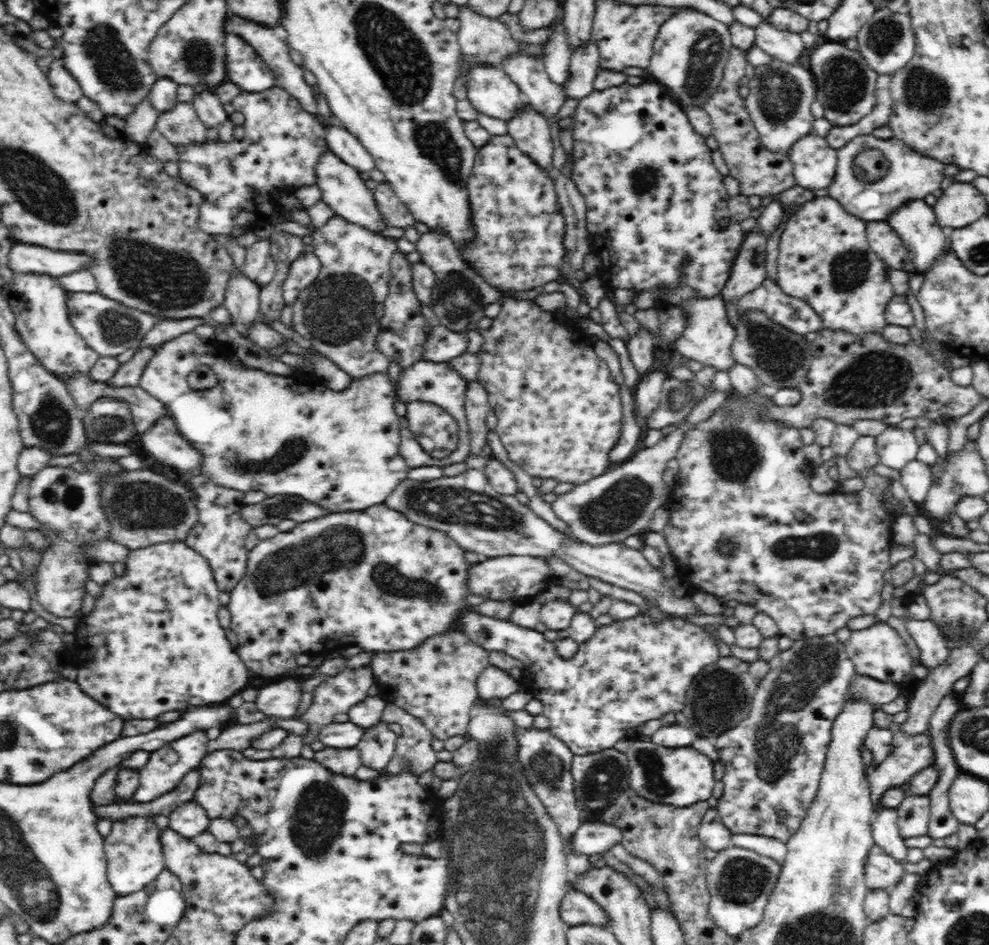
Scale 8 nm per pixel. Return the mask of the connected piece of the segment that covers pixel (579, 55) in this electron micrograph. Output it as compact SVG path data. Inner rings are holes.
M591 40L584 47L581 47L580 50L574 50L569 62L570 77L566 80L566 84L561 86L566 99L580 100L590 96L595 90L594 78L596 78L596 72L598 72L599 68L599 48L596 46L596 43Z

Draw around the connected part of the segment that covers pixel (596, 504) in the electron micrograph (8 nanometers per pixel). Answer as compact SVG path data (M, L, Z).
M672 430L650 448L636 450L628 462L558 495L551 503L552 510L568 524L578 541L592 546L620 543L633 534L642 535L648 530L648 520L656 514L656 508L664 511L666 507L670 493L664 484L664 464L676 456L684 439L682 432Z

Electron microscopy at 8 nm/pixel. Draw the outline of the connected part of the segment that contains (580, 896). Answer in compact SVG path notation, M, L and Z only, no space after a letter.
M570 888L559 902L561 919L568 925L605 925L609 926L609 918L603 908L587 894Z

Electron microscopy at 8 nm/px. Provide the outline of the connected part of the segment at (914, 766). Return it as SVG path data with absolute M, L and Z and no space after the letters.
M896 723L891 725L890 730L893 734L890 754L874 770L868 773L870 788L872 789L874 812L884 809L883 806L879 804L879 800L885 790L902 786L917 772L932 767L934 764L934 751L932 750L932 741L930 741L928 734L916 734L916 736L904 734L899 729L899 724Z

